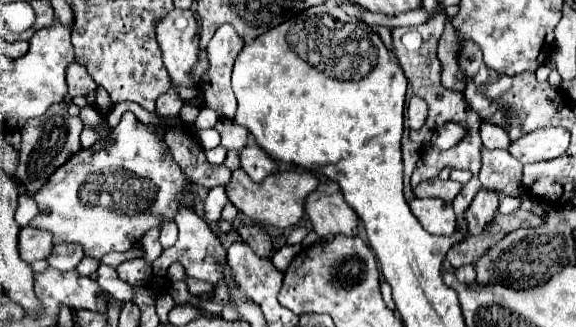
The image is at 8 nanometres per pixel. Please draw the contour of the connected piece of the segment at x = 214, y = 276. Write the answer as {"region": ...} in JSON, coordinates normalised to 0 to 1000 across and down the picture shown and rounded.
{"region":[[[318,639],[314,651],[307,651],[304,682],[311,694],[311,731],[300,755],[283,765],[278,786],[266,801],[266,838],[286,844],[295,807],[311,798],[321,817],[325,847],[339,847],[339,853],[373,872],[387,847],[391,810],[394,810],[394,768],[391,768],[384,731],[377,725],[373,706],[366,706],[366,694],[342,651],[335,651],[328,639]]]}

